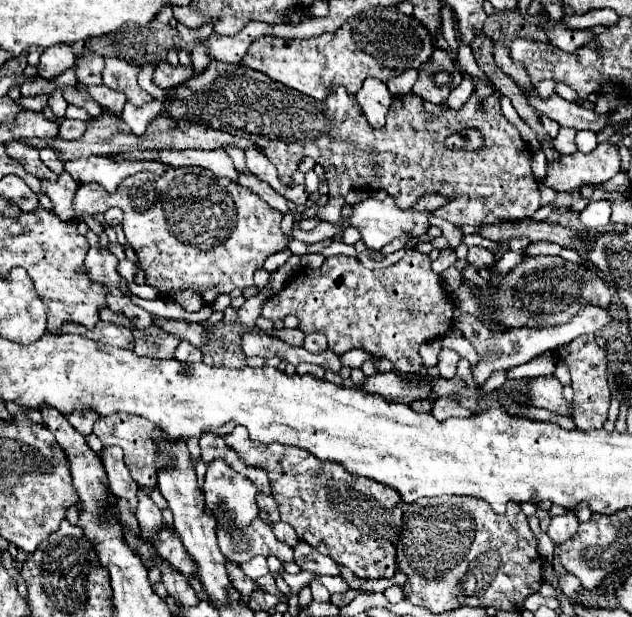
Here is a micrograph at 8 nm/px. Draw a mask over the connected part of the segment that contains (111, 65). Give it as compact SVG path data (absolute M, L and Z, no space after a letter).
M106 57L106 69L104 69L104 85L116 91L122 91L130 103L134 105L142 105L146 101L152 101L152 97L140 89L140 85L136 83L136 75L138 75L140 67L132 65L128 61L122 59L114 59L114 57Z

